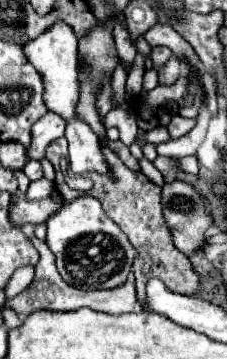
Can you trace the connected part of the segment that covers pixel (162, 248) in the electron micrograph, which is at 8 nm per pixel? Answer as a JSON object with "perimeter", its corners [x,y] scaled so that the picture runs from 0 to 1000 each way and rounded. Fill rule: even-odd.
{"perimeter":[[[269,382],[251,393],[233,393],[207,415],[207,443],[233,454],[251,499],[242,499],[242,521],[260,532],[260,543],[278,549],[286,565],[357,549],[357,543],[392,543],[445,560],[454,588],[542,638],[542,649],[568,660],[577,682],[612,699],[612,716],[586,733],[586,766],[595,766],[595,805],[604,805],[604,833],[621,844],[639,844],[639,788],[665,772],[700,772],[744,811],[762,816],[815,816],[815,822],[850,822],[877,805],[877,766],[850,755],[824,710],[806,710],[797,699],[771,694],[762,671],[753,671],[753,649],[736,638],[727,604],[709,593],[709,521],[683,515],[674,504],[656,504],[630,482],[595,482],[577,471],[559,471],[533,443],[463,404],[463,443],[480,443],[480,460],[498,465],[498,487],[427,487],[427,482],[392,482],[392,493],[410,499],[410,521],[374,538],[339,538],[322,526],[295,521],[278,482],[260,471],[260,443],[295,437],[295,387]]]}

